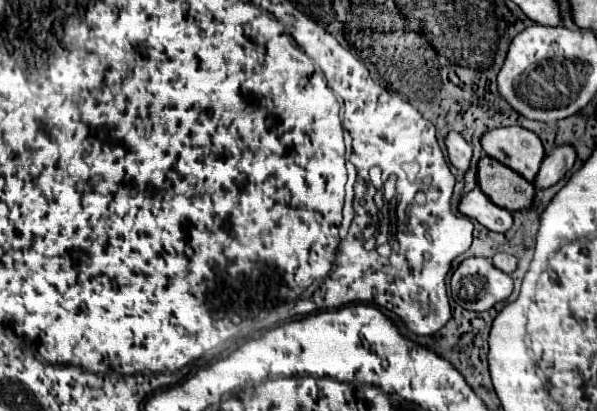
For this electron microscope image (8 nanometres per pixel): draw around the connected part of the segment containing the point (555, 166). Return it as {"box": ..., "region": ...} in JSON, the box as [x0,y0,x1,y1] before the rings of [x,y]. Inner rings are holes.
{"box":[534,144,576,188],"region":[[[572,144],[556,146],[542,162],[542,168],[534,180],[536,188],[548,188],[556,184],[576,162],[576,148]]]}

